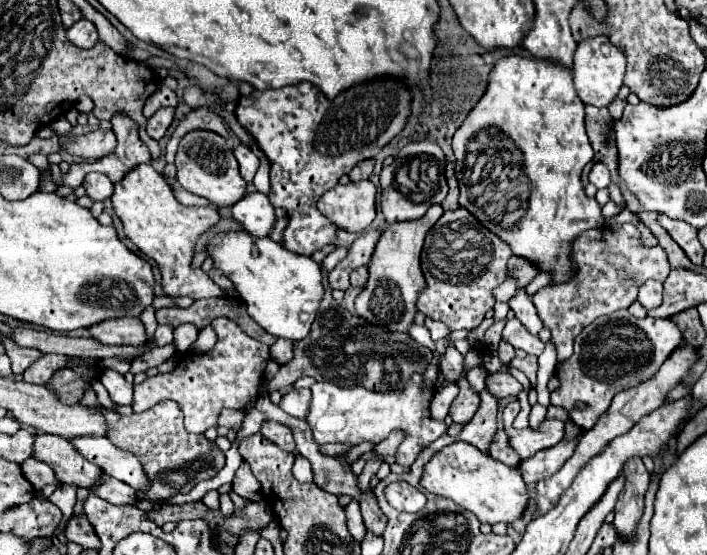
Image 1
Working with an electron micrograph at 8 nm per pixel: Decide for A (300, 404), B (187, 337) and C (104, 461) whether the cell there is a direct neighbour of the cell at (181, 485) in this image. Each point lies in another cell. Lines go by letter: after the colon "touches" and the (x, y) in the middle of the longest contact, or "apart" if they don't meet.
A: apart
B: apart
C: touches (137, 459)

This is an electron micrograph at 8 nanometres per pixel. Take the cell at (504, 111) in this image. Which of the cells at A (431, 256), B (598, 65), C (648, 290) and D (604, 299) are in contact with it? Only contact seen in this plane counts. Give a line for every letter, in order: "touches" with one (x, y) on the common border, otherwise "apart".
A: touches (488, 228)
B: touches (575, 89)
C: apart
D: touches (570, 254)

